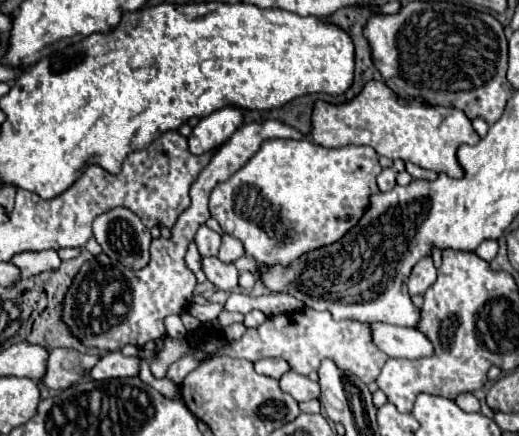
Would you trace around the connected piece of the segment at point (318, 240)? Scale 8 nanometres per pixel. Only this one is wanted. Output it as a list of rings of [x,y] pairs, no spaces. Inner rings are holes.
[[[265,140],[257,154],[225,182],[217,184],[209,198],[209,212],[225,234],[241,240],[245,254],[263,266],[291,264],[299,256],[341,240],[369,208],[369,196],[379,192],[377,176],[381,166],[371,146],[323,148],[309,140]]]

